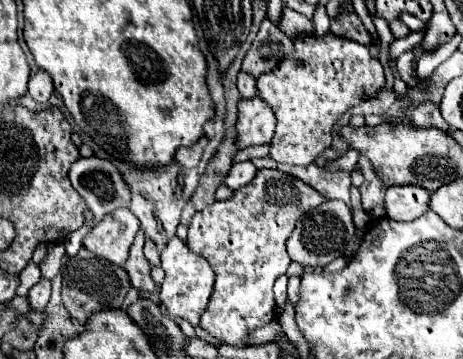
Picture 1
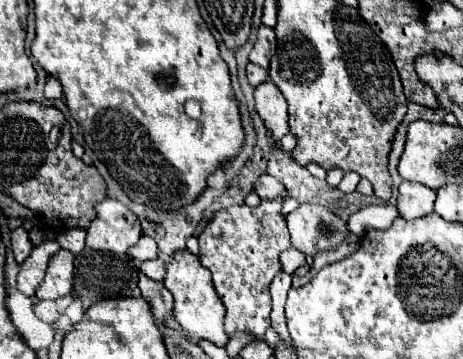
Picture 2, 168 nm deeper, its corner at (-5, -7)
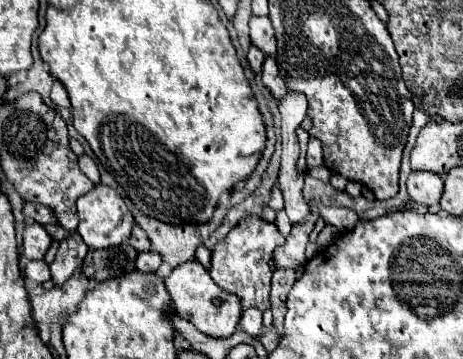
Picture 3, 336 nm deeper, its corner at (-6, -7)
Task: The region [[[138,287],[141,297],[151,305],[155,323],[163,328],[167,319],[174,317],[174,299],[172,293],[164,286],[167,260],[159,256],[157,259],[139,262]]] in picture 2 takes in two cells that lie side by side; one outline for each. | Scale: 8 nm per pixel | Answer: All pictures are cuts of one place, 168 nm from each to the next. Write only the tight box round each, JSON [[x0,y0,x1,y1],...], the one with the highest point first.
[[139,256,167,282],[138,272,175,328]]

